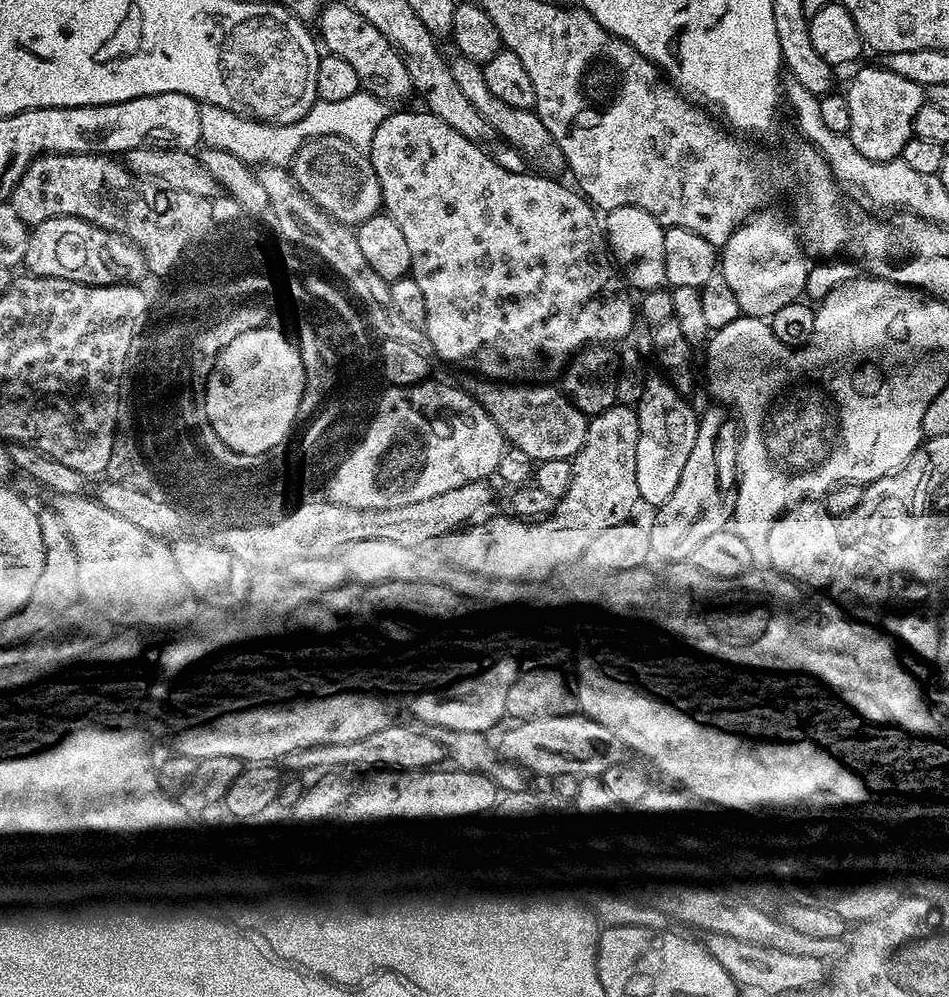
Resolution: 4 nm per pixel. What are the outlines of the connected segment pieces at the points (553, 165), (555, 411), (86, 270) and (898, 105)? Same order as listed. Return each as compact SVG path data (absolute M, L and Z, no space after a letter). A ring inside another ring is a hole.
M455 57L449 63L449 68L454 82L460 88L468 101L482 116L484 120L492 126L495 135L501 136L509 147L513 147L520 152L525 161L532 167L536 168L542 174L556 174L556 171L563 171L567 164L565 155L562 154L561 148L554 142L553 136L546 130L545 124L533 109L522 107L511 107L502 102L500 98L495 98L491 93L490 88L486 85L484 69L481 65L476 64L473 60L468 60L464 57Z
M540 382L533 383L532 386L536 392L486 392L481 387L480 390L484 393L483 411L487 415L488 412L492 415L492 420L500 427L501 434L509 440L507 443L511 447L522 450L532 462L548 459L571 461L572 457L580 453L582 446L586 442L589 417L576 409L559 387L548 388L552 386L545 386Z
M46 218L31 229L28 240L22 264L33 276L66 278L83 284L135 284L143 281L144 272L149 271L139 246L82 218Z
M883 66L859 68L855 69L857 72L856 77L852 80L852 85L846 89L848 105L850 106L850 126L846 134L854 142L858 154L862 154L866 158L871 160L897 159L900 151L906 146L906 142L913 137L914 114L918 114L918 110L926 103L926 89L914 82L909 82L907 78L901 78Z

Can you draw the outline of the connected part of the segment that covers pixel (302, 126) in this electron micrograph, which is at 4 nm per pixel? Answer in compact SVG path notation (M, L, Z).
M363 90L350 94L350 98L345 98L343 102L317 99L309 108L312 109L305 116L300 116L289 124L280 124L284 122L265 122L247 114L237 114L232 109L217 104L200 104L200 138L204 148L226 150L226 154L234 154L234 158L249 166L288 166L296 151L313 138L348 140L357 146L371 145L374 130L378 130L378 126L382 126L390 114L389 109L384 109L387 108L385 101Z

